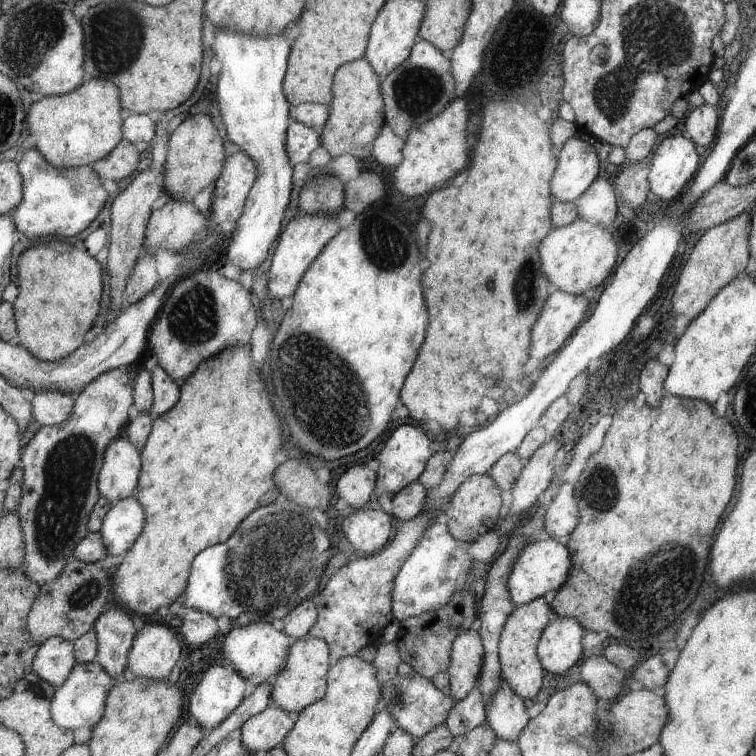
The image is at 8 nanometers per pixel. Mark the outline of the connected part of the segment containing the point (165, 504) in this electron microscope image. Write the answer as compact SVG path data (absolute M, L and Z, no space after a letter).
M248 346L228 348L228 350L224 350L216 357L204 361L199 366L199 369L191 376L188 376L185 381L179 387L180 398L178 404L168 410L166 414L162 414L153 420L148 441L144 444L142 451L143 466L139 474L139 486L136 488L135 493L140 506L144 507L144 516L146 516L144 518L144 531L139 538L136 538L136 542L132 544L131 550L128 550L128 553L125 554L124 561L116 568L116 573L113 576L114 592L112 592L112 596L114 596L118 606L128 611L132 616L140 616L146 621L151 619L164 606L170 606L170 604L174 604L182 598L184 588L188 583L188 572L191 570L192 562L195 561L197 556L210 546L227 542L228 538L235 534L234 530L239 529L240 522L243 522L244 518L247 518L252 510L257 510L258 506L262 504L262 498L268 498L268 503L272 503L272 500L276 500L276 496L280 494L279 486L276 486L274 480L274 470L277 470L276 466L278 466L276 460L274 460L274 454L284 444L284 440L282 440L282 422L276 416L276 412L272 410L270 394L266 390L264 380L252 368L252 356Z

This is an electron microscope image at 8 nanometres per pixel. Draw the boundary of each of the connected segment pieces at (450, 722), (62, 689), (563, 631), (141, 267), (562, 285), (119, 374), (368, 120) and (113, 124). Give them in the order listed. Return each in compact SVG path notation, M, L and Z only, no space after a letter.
M476 686L467 698L460 700L455 705L455 709L448 714L444 726L450 730L452 736L468 733L487 721L486 710L482 694Z
M78 663L67 682L55 690L51 701L51 718L56 726L64 730L77 730L95 726L103 718L104 704L107 704L108 690L114 687L112 675L100 663Z
M558 617L543 632L544 642L540 642L540 658L544 658L544 669L556 676L564 674L582 656L584 628L578 619Z
M147 253L139 258L139 262L133 269L128 279L124 294L124 306L134 305L142 301L148 293L151 293L158 285L158 270L156 270L156 257Z
M558 201L552 206L552 228L553 232L539 247L542 272L551 282L551 289L566 294L585 294L590 293L590 288L604 284L618 262L618 244L609 228L580 220L574 202Z
M121 367L106 372L90 382L74 398L70 418L66 418L62 424L40 427L24 448L23 461L19 467L23 473L23 492L16 511L23 524L26 547L26 557L21 568L39 586L52 582L64 570L64 566L75 559L78 542L89 532L88 520L101 496L98 478L104 454L107 453L108 444L120 434L120 430L124 430L130 416L128 410L132 406L132 388L135 388L135 383L126 370L126 367Z
M366 57L347 62L335 73L329 109L330 116L320 133L323 134L323 147L330 156L349 154L353 160L371 156L374 139L386 122L386 108L381 78Z
M104 78L88 79L65 95L50 95L32 103L28 128L36 138L36 148L56 167L80 168L106 158L122 138L121 90Z

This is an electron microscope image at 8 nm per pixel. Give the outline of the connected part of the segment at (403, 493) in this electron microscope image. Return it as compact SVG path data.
M412 482L409 486L404 486L398 494L391 496L393 502L392 518L396 518L398 523L412 521L419 517L420 512L426 506L426 488L422 483Z

